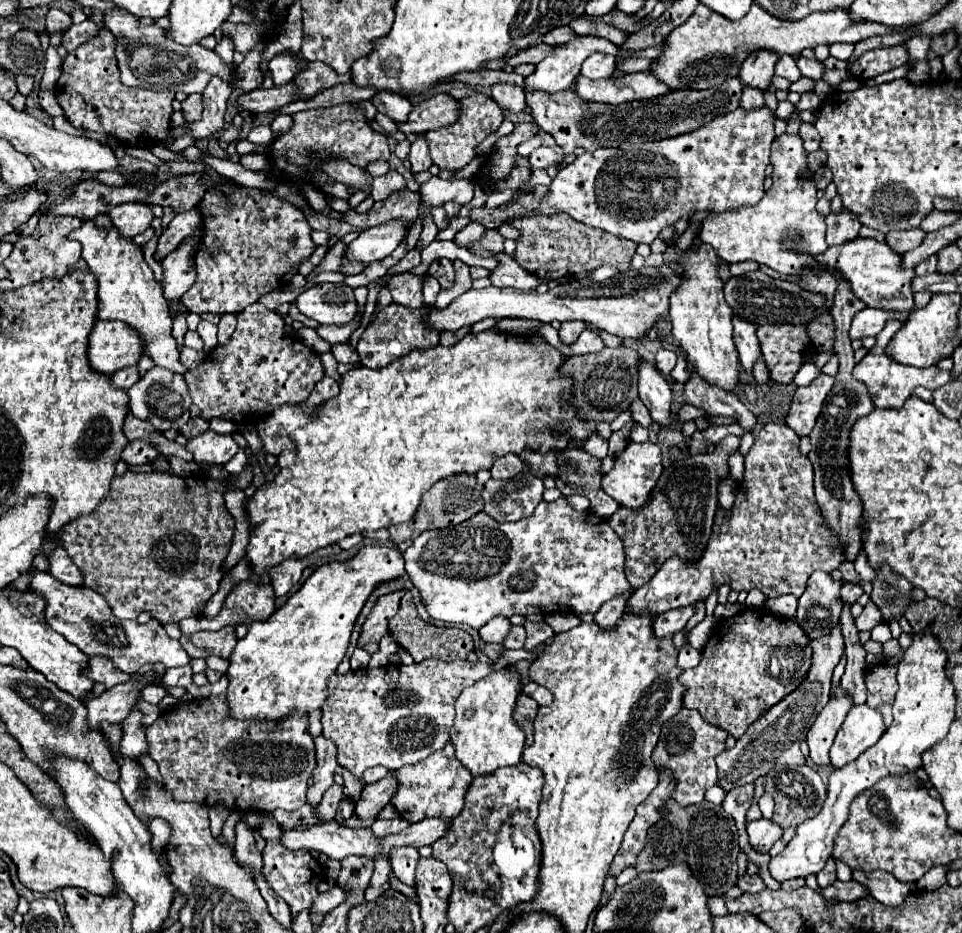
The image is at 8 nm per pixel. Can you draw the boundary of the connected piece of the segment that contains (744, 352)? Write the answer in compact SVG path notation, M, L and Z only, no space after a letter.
M733 316L733 340L735 340L735 348L739 352L739 360L747 372L751 372L755 360L761 354L755 330L757 330L755 324L751 324L747 320L739 320L739 316Z

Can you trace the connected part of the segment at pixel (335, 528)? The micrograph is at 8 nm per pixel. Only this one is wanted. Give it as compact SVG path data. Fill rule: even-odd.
M485 330L479 334L467 334L463 340L459 340L457 344L445 348L445 346L433 346L427 350L415 350L409 352L407 356L393 360L389 366L385 368L353 368L347 374L341 376L339 382L339 396L327 400L327 404L321 406L317 420L309 422L307 426L295 430L295 434L291 436L297 444L297 452L281 452L279 456L279 468L281 472L275 476L275 480L263 488L259 488L255 492L255 496L251 500L247 500L247 514L251 516L251 542L247 546L247 558L253 562L253 580L267 580L267 572L269 568L261 568L259 562L283 562L287 558L303 558L309 556L311 552L335 544L345 536L351 536L355 532L365 532L365 530L379 530L385 528L389 524L401 524L413 518L419 502L421 502L421 494L425 490L429 490L437 480L453 476L453 474L477 474L479 470L489 470L493 460L497 456L503 454L521 454L523 450L531 448L533 452L551 452L551 448L563 450L567 448L567 440L571 440L571 436L575 436L575 440L587 440L591 436L591 430L587 426L585 420L579 420L577 416L577 408L569 402L571 400L571 376L563 376L563 372L559 372L559 368L563 366L565 356L555 350L543 336L539 334L531 334L527 336L527 340L515 340L515 336L503 336L503 332L495 332Z

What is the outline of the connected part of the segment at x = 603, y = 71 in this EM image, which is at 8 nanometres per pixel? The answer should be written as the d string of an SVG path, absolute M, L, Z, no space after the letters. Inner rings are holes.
M595 54L595 56L589 56L589 58L583 62L581 76L587 76L587 78L591 78L591 80L611 78L613 70L615 70L615 56Z

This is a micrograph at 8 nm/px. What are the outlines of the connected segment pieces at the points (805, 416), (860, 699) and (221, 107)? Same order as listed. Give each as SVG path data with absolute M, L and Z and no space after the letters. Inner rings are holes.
M821 374L815 378L809 386L797 388L789 414L785 418L787 426L795 430L797 436L807 436L811 428L815 426L815 420L823 408L823 400L827 398L827 392L833 388L833 378Z
M843 604L839 624L845 636L845 658L847 658L847 666L845 666L841 684L851 694L855 704L863 704L867 700L867 688L865 688L867 652L863 644L859 642L859 630L855 628L855 620L849 614L849 604Z
M213 78L207 84L203 92L203 114L197 122L189 124L189 134L193 140L211 138L225 128L225 112L231 92L233 88L219 78Z

